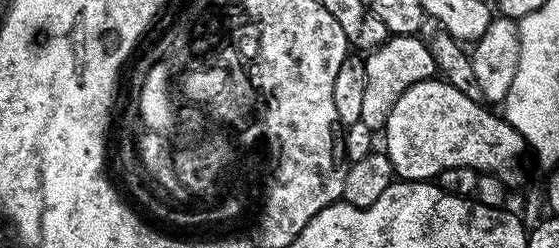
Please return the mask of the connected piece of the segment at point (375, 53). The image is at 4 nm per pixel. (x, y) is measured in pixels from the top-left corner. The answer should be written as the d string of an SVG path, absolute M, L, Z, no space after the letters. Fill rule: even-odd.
M391 34L381 48L370 51L363 58L365 92L361 103L361 122L372 132L382 131L386 127L389 112L393 112L393 104L401 100L401 92L413 88L413 84L421 84L436 77L433 52L430 45L421 39L414 34Z

